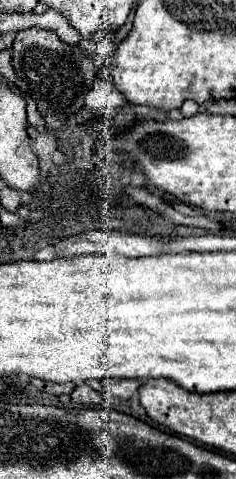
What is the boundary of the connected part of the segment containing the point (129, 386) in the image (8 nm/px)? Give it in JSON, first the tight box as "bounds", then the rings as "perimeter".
{"bounds":[102,378,140,400],"perimeter":[[[110,378],[110,380],[102,380],[104,390],[110,392],[116,398],[124,398],[128,400],[138,388],[140,388],[140,380],[118,380],[118,378]]]}

